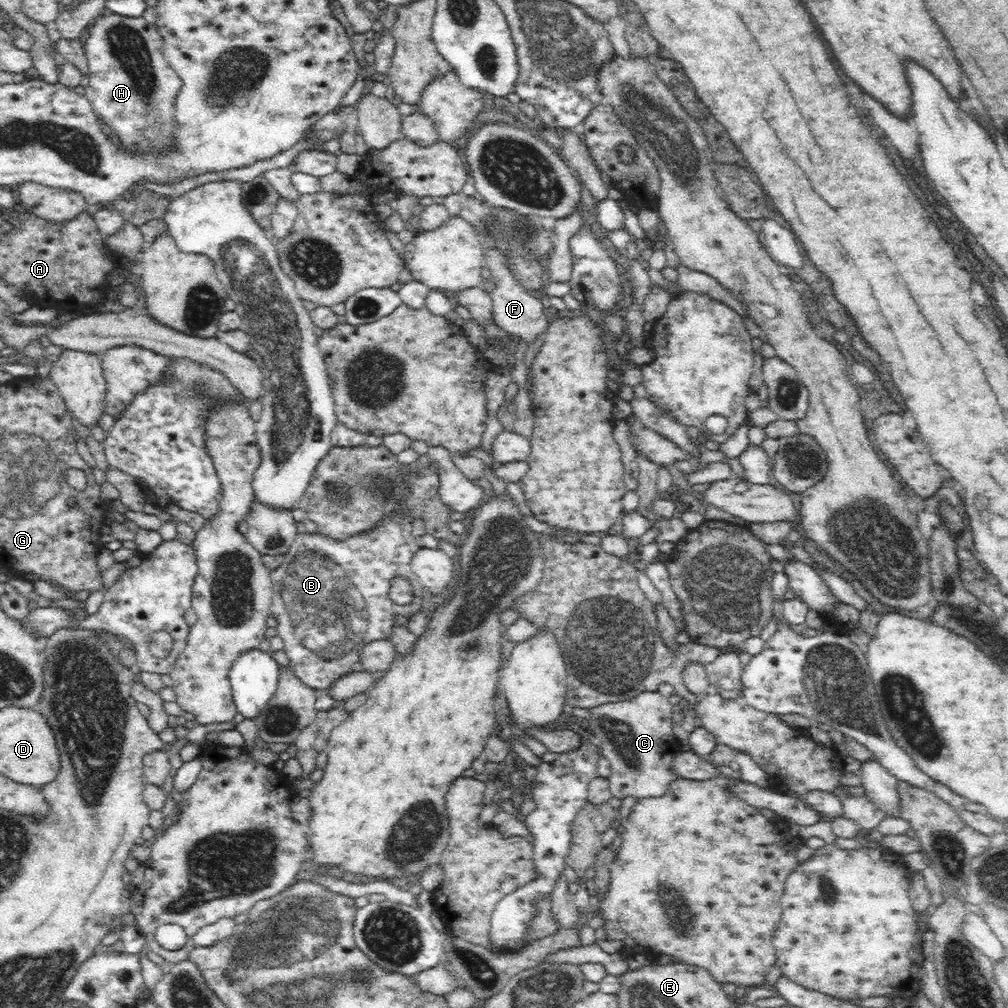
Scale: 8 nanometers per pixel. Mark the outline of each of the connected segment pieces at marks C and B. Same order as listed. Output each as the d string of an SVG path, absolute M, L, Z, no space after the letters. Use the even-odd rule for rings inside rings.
M655 691L590 710L590 717L586 718L588 729L599 739L604 758L610 762L612 774L607 780L612 797L660 798L679 780L674 771L674 752L680 752L682 744L672 736L672 727L677 720L672 707L668 697Z
M386 518L382 520L372 532L364 532L364 534L356 534L344 542L338 542L337 540L332 540L323 534L317 533L300 533L296 537L295 542L292 544L290 550L284 553L283 562L278 568L270 570L270 578L274 581L272 586L272 604L270 605L270 613L275 616L277 625L275 626L277 635L283 641L283 651L285 652L287 659L289 660L289 670L307 687L312 689L312 691L320 691L325 689L330 689L336 680L342 678L346 674L351 672L353 664L360 663L361 655L366 645L370 641L376 640L390 640L392 636L392 630L399 626L398 623L394 621L396 616L404 616L404 618L412 618L416 614L422 614L424 610L424 604L422 604L422 591L424 588L419 584L417 576L411 568L411 562L414 554L420 550L419 543L416 538L412 536L412 522L409 522L407 518ZM393 576L404 576L410 579L410 583L415 590L415 601L411 605L398 605L392 602L388 598L387 592L389 587L390 579Z

